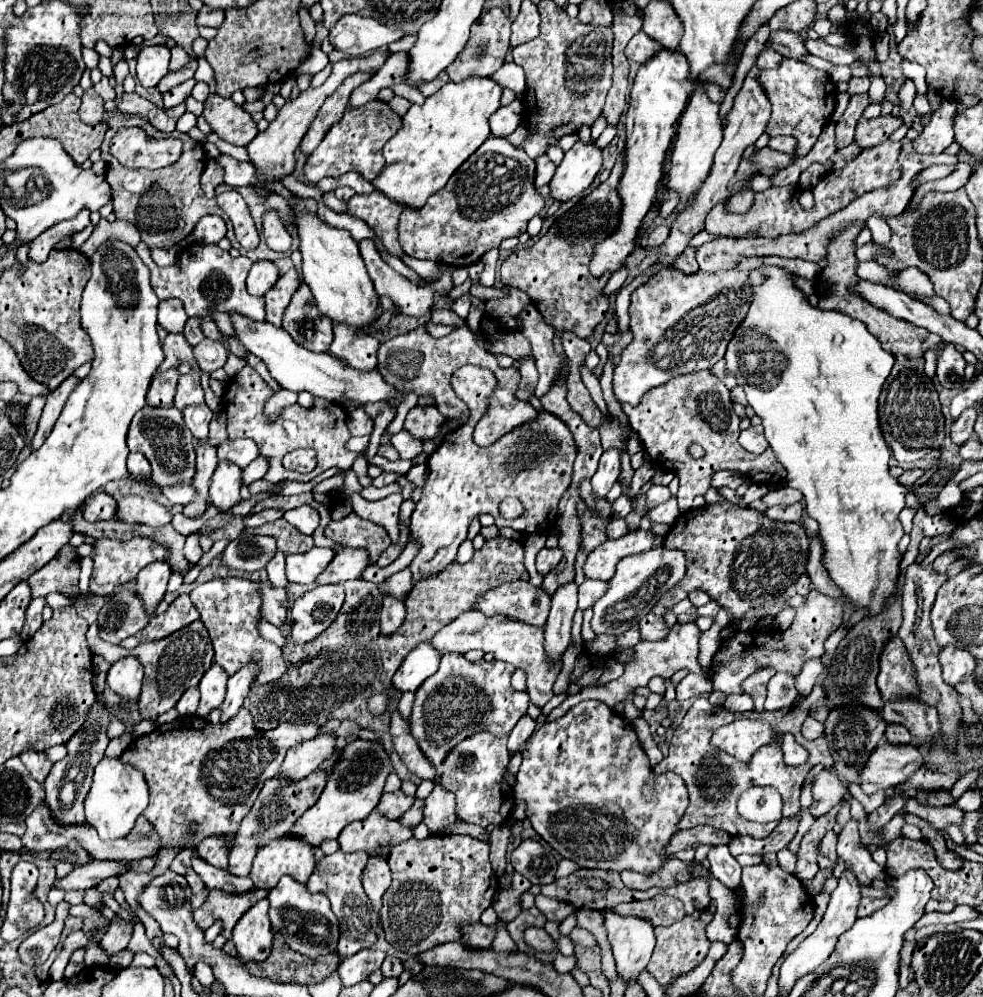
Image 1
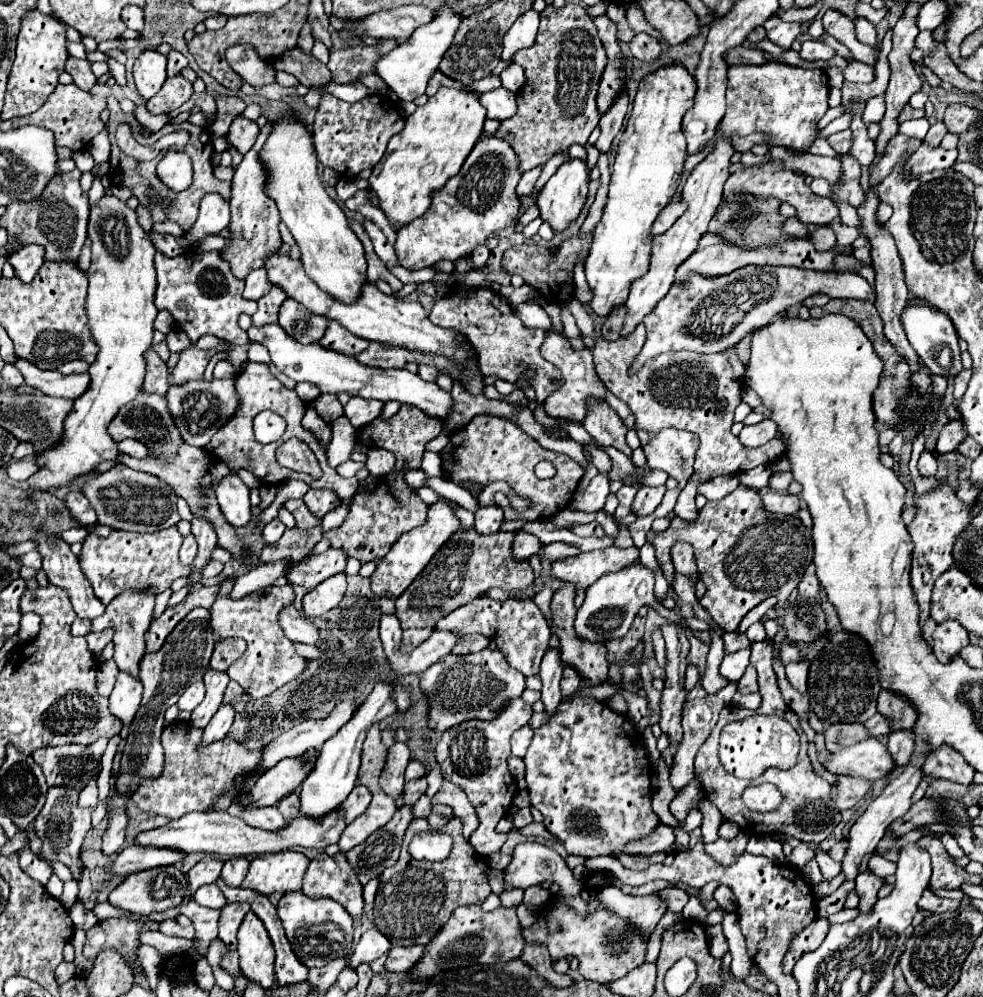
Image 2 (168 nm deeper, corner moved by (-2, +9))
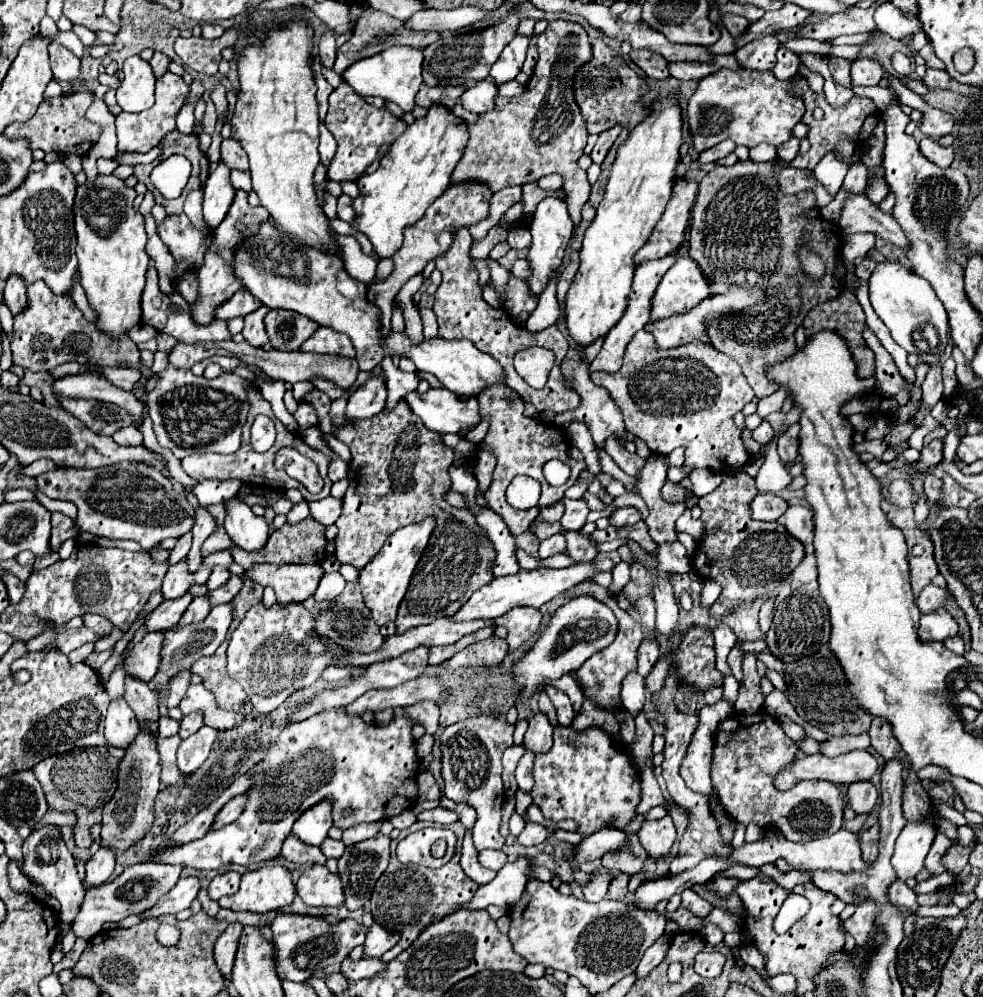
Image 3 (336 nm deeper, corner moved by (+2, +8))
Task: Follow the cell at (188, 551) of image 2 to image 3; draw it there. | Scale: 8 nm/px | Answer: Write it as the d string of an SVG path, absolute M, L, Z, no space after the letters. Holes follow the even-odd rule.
M187 557L181 559L179 563L171 565L165 579L163 579L163 599L175 599L181 597L191 585L196 583L205 584L209 578L212 569L200 567L197 572L189 573L189 563Z

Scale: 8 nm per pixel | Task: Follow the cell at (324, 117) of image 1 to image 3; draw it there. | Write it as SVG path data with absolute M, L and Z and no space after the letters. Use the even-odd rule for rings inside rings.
M367 7L363 11L363 17L359 17L355 29L353 29L353 35L347 43L343 43L339 49L337 49L337 61L333 65L333 71L335 73L343 73L349 65L353 65L355 61L359 59L365 59L365 57L371 57L371 55L377 55L381 51L385 51L387 47L393 47L393 45L409 45L409 47L423 47L423 45L429 45L437 39L437 33L419 33L419 31L411 31L411 29L405 29L403 27L403 21L383 13L383 11L377 11L373 7Z

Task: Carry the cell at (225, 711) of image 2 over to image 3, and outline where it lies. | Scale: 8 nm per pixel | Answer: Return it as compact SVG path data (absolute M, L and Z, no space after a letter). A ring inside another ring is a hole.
M203 725L197 733L183 739L179 745L179 751L177 751L179 771L187 773L187 775L197 771L209 757L209 751L211 751L217 735L219 735L219 731L215 727Z

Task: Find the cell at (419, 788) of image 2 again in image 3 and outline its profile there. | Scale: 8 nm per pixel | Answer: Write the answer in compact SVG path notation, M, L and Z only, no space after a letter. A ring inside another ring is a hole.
M421 771L417 775L417 785L419 785L419 789L417 789L415 803L423 803L427 799L439 799L439 791L441 789L439 789L435 777L429 771Z

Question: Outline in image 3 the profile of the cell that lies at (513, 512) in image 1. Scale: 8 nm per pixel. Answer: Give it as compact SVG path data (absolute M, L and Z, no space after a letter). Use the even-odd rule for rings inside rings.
M479 453L477 461L475 461L475 477L479 481L479 489L483 493L487 493L487 489L491 487L491 473L495 467L495 457L491 453Z

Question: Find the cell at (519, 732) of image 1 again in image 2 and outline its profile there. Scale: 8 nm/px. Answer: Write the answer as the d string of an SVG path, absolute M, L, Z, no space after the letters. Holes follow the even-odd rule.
M529 726L519 728L519 732L515 732L515 736L511 738L511 752L513 752L513 756L525 758L527 748L531 744L531 738L533 738L533 730Z

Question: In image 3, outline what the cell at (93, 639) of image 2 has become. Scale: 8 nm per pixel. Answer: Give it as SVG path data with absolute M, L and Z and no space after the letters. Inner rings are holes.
M87 643L87 645L83 645L83 647L75 649L75 651L71 651L69 661L71 661L71 663L81 663L81 661L85 661L91 653L93 653L93 643Z

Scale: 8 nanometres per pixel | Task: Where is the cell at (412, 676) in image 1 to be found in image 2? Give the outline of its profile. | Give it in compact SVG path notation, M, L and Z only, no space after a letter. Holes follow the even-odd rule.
M375 684L373 692L365 698L359 712L355 712L355 716L351 718L351 724L347 724L347 728L341 728L331 740L327 740L327 744L323 744L315 768L301 784L301 796L299 796L301 816L321 822L327 814L335 812L341 806L341 802L349 796L349 792L357 784L357 772L361 764L361 744L365 740L367 730L371 728L371 724L381 722L389 714L395 714L395 704L391 704L391 696L387 696L387 684Z

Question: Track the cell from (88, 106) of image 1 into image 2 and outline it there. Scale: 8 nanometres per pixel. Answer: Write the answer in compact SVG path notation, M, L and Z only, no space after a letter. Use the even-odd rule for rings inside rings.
M69 56L65 62L65 72L69 72L73 76L73 82L85 92L89 92L91 86L95 84L95 76L93 76L91 64L87 60L79 60L79 58Z

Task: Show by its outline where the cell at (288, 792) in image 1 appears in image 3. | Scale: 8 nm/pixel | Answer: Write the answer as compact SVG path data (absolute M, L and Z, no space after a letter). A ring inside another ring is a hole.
M225 871L217 875L209 885L209 897L219 901L225 895L233 895L239 889L239 873L237 871Z

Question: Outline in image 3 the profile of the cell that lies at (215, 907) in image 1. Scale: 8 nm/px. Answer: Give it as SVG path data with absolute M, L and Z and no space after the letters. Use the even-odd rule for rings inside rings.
M229 923L227 929L215 941L215 963L225 977L231 975L231 967L237 951L237 939L241 931L243 931L241 923Z

